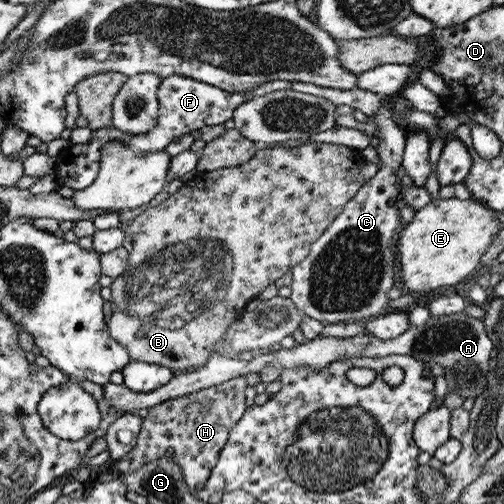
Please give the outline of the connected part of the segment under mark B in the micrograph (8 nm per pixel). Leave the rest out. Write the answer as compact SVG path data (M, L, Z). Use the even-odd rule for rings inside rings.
M312 142L288 149L260 147L252 156L252 160L244 164L210 172L195 172L192 180L178 190L176 194L165 199L157 206L141 212L139 216L130 220L129 225L123 230L125 234L123 247L128 250L129 264L128 269L118 278L113 279L113 283L110 285L113 311L110 320L108 320L108 333L116 342L128 349L128 355L133 361L146 361L166 366L174 371L193 370L204 366L214 353L216 342L222 339L234 318L240 318L246 305L308 256L310 245L332 224L332 221L342 212L346 203L365 184L365 180L360 176L360 171L366 164L366 160L357 149L351 149L340 144Z

